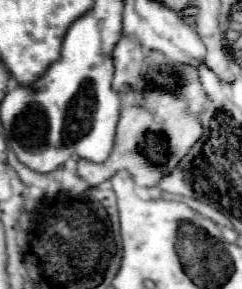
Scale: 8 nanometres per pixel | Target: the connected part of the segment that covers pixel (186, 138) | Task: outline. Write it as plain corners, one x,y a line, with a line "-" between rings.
177,64
175,68
177,88
169,90
161,84
147,84
143,88
127,86
123,92
121,120
117,124
115,144
109,158
101,164
79,160
77,174
87,180
91,186
113,178
119,170
127,170
137,186
159,186
159,182
175,170
181,158
191,150
191,146
201,138
201,112
207,102
207,94
199,82
199,72
193,66

